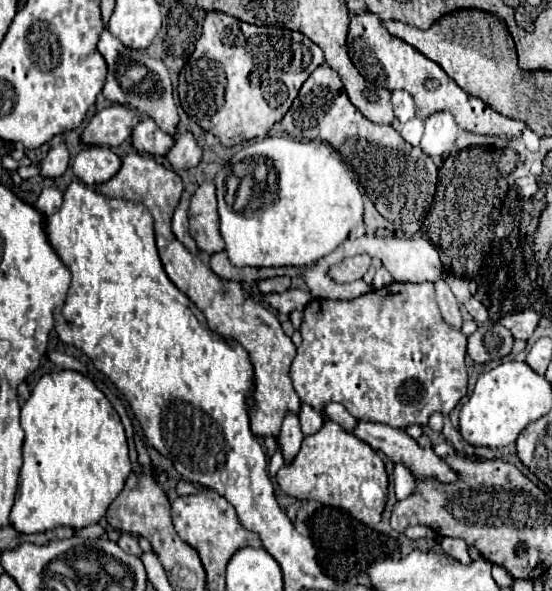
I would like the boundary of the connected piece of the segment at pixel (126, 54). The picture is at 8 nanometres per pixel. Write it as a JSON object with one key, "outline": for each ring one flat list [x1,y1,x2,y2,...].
{"outline":[[105,27,105,31,101,33,101,39,99,39,99,51,105,57,107,67,109,67,105,87,103,87,103,95,109,101,121,103,125,107,131,107,131,109,143,113,143,115,149,115,161,131,165,131,169,135,175,135,179,115,177,115,177,107,175,107,175,101,173,101,173,87,171,87,167,67,159,59,147,57,143,51,125,47,117,37,113,37,107,31,107,27]]}

